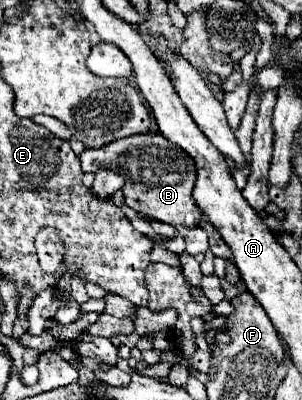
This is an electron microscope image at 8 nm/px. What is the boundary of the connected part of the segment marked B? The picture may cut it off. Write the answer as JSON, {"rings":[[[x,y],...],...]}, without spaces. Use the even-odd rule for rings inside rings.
{"rings":[[[147,133],[125,137],[119,141],[111,141],[107,147],[85,149],[81,153],[83,173],[95,173],[103,167],[111,167],[113,171],[119,171],[119,175],[123,175],[125,185],[121,191],[125,195],[125,205],[129,205],[137,213],[155,221],[169,223],[181,235],[187,235],[189,229],[199,227],[201,211],[193,201],[193,185],[197,177],[195,163],[181,147],[175,147],[163,135]]]}

